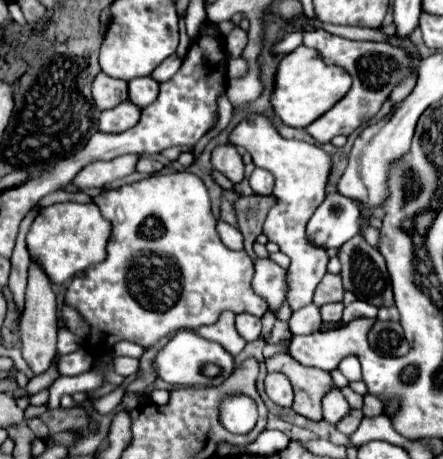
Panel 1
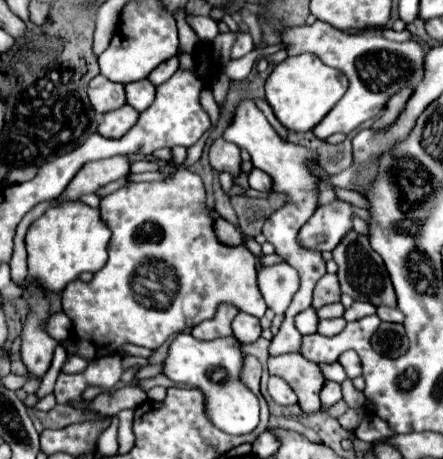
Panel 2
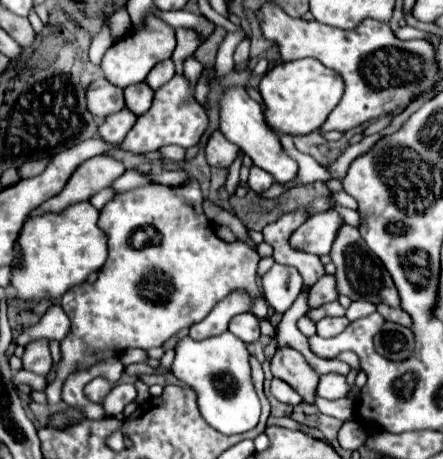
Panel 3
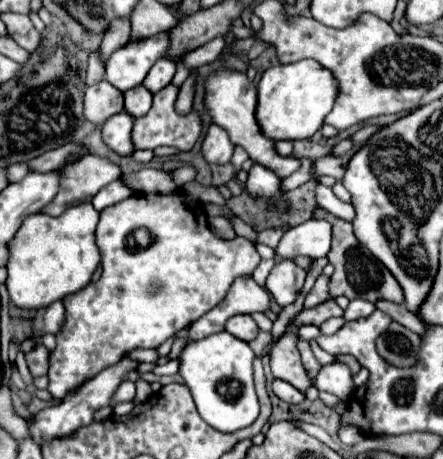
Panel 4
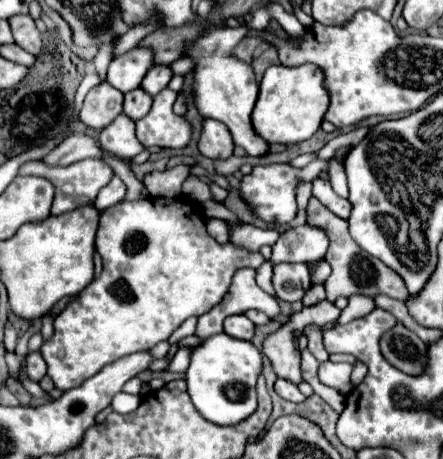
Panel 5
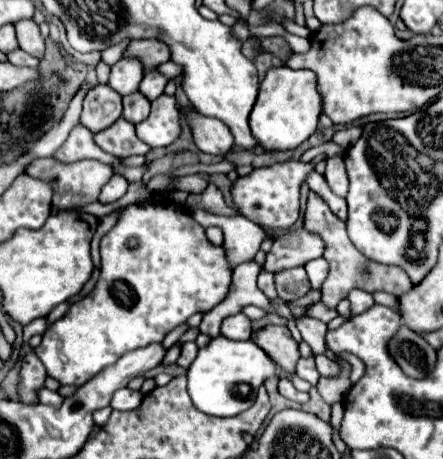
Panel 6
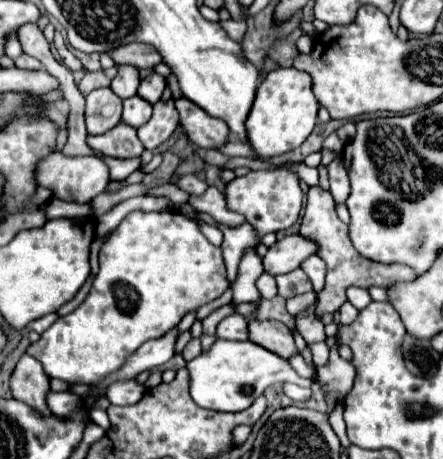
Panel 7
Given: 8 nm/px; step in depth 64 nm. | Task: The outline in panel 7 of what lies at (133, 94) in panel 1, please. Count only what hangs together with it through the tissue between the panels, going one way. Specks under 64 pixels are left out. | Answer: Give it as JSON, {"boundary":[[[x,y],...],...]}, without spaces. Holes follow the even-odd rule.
{"boundary":[[[132,96],[124,100],[124,112],[122,112],[122,120],[134,128],[140,128],[144,122],[148,122],[152,116],[152,106],[140,98],[140,96]]]}

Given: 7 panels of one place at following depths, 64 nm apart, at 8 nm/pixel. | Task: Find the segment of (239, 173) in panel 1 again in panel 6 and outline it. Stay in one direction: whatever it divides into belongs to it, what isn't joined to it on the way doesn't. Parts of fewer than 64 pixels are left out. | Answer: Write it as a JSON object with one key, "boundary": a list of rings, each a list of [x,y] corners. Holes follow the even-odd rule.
{"boundary":[[[190,110],[188,116],[194,134],[194,144],[198,146],[200,152],[212,156],[226,156],[232,150],[234,140],[228,126],[222,120],[200,116],[194,110]]]}

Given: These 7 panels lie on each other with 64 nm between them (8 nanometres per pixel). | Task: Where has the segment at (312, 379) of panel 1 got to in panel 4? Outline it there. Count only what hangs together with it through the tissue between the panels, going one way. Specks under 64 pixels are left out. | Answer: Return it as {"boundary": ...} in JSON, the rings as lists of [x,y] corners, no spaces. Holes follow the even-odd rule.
{"boundary":[[[282,336],[272,352],[270,352],[270,366],[274,378],[280,378],[294,388],[298,388],[302,394],[312,386],[312,378],[304,370],[300,362],[300,352],[296,352],[296,344],[292,344],[292,336]]]}

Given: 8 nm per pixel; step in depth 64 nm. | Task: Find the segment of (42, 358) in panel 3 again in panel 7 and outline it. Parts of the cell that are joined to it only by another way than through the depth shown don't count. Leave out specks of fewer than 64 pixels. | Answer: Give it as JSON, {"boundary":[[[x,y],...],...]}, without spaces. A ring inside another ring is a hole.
{"boundary":[[[24,354],[10,378],[10,390],[12,396],[44,414],[50,414],[50,408],[46,406],[46,394],[50,390],[50,380],[46,372],[42,370],[42,364],[32,358],[30,354]]]}

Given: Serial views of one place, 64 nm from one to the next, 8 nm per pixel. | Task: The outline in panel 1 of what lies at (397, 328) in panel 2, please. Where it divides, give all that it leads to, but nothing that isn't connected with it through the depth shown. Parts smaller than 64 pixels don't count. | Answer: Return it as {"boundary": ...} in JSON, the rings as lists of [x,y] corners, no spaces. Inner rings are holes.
{"boundary":[[[376,320],[368,332],[368,342],[380,356],[404,356],[410,350],[410,344],[404,338],[402,326],[398,322]]]}

